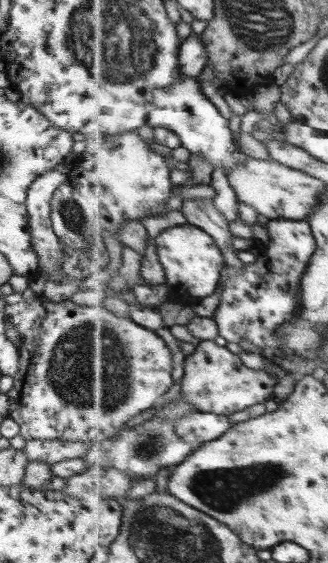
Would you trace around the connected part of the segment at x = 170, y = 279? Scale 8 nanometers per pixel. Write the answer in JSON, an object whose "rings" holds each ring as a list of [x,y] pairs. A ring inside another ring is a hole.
{"rings":[[[187,223],[163,230],[154,240],[159,261],[164,269],[166,285],[185,287],[185,291],[195,297],[207,297],[215,293],[225,259],[221,255],[221,248],[208,232]]]}

